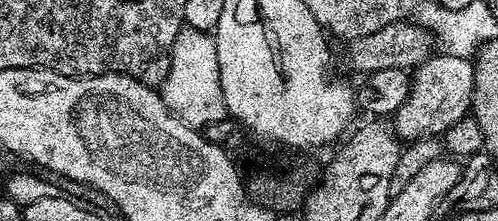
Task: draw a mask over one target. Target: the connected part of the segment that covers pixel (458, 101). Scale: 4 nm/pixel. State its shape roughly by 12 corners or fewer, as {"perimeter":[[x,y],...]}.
{"perimeter":[[433,53],[415,67],[396,137],[443,136],[469,117],[469,59]]}

